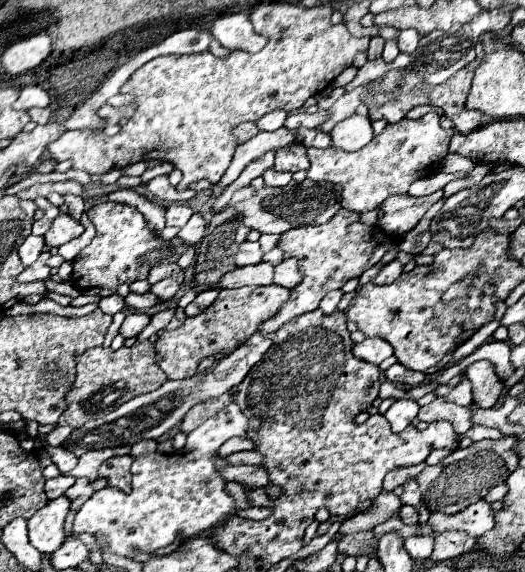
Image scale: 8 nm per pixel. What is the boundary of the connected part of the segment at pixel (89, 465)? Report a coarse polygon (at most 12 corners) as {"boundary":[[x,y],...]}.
{"boundary":[[131,446],[89,450],[69,472],[73,478],[97,478],[99,466]]}

